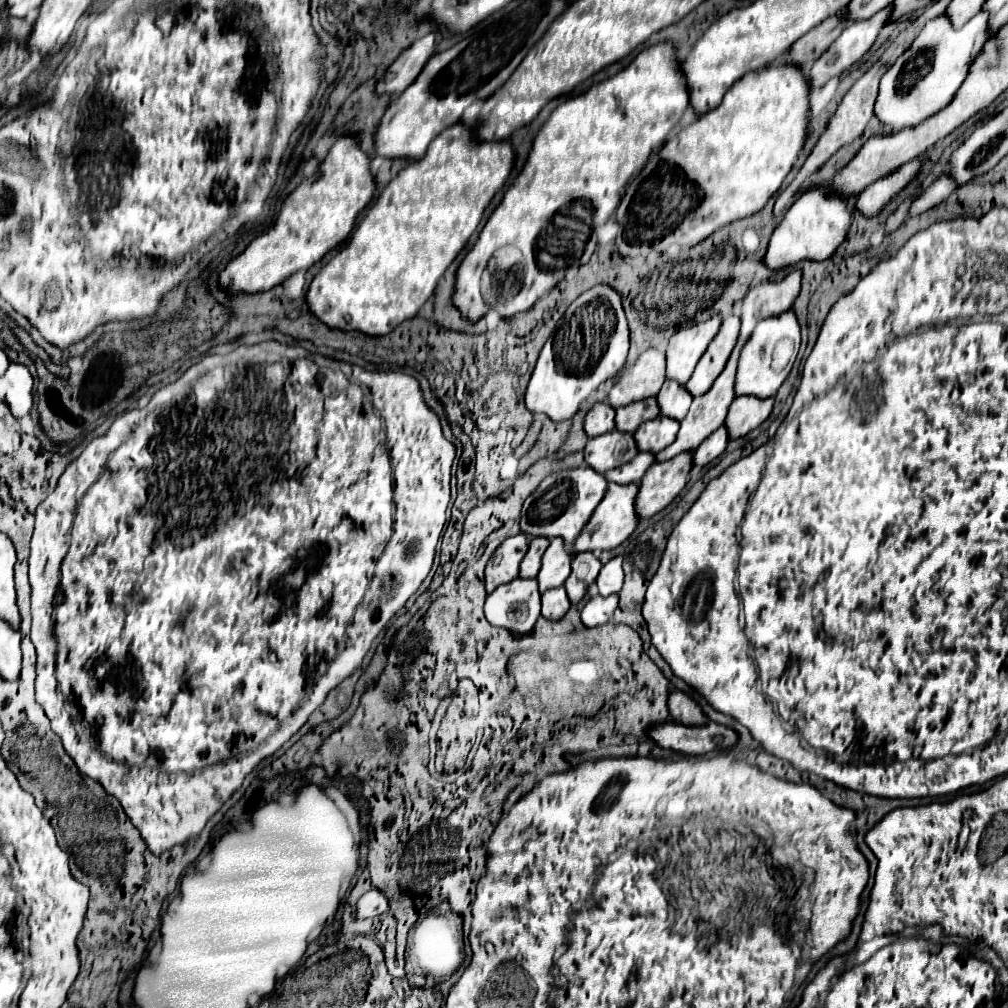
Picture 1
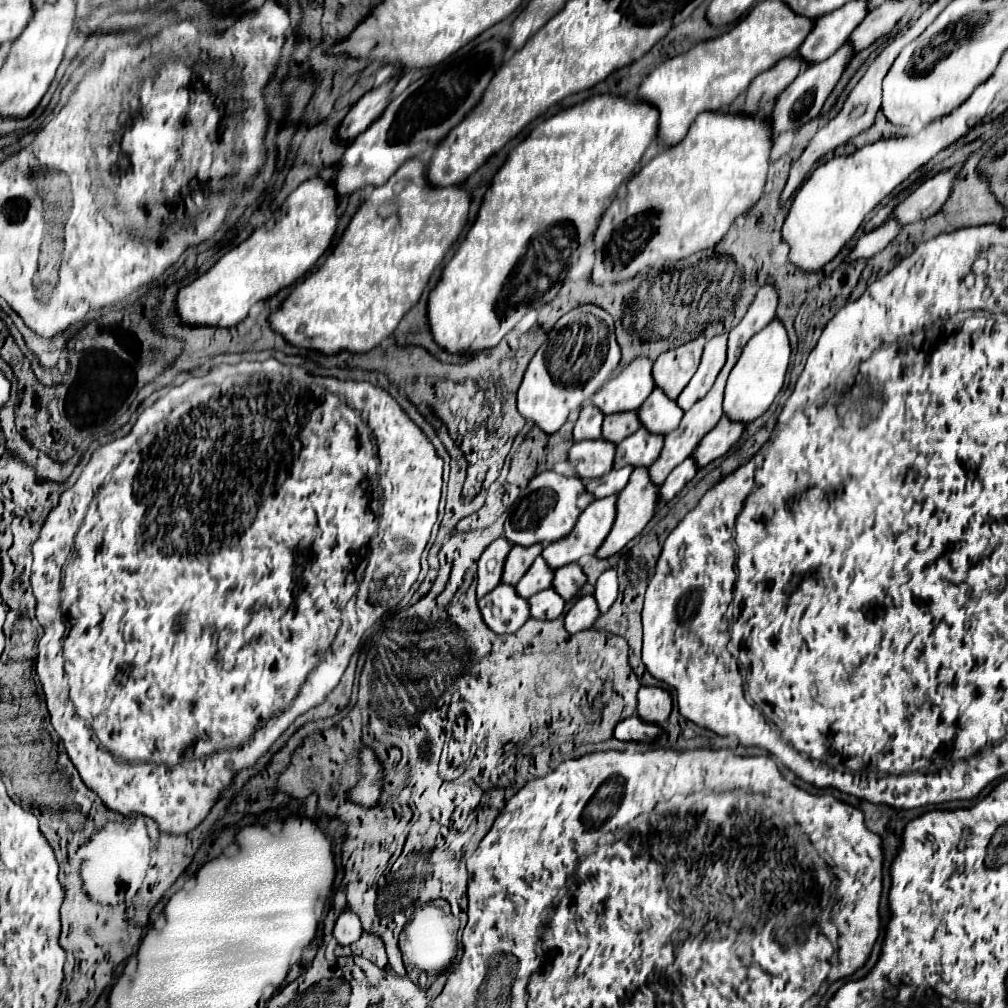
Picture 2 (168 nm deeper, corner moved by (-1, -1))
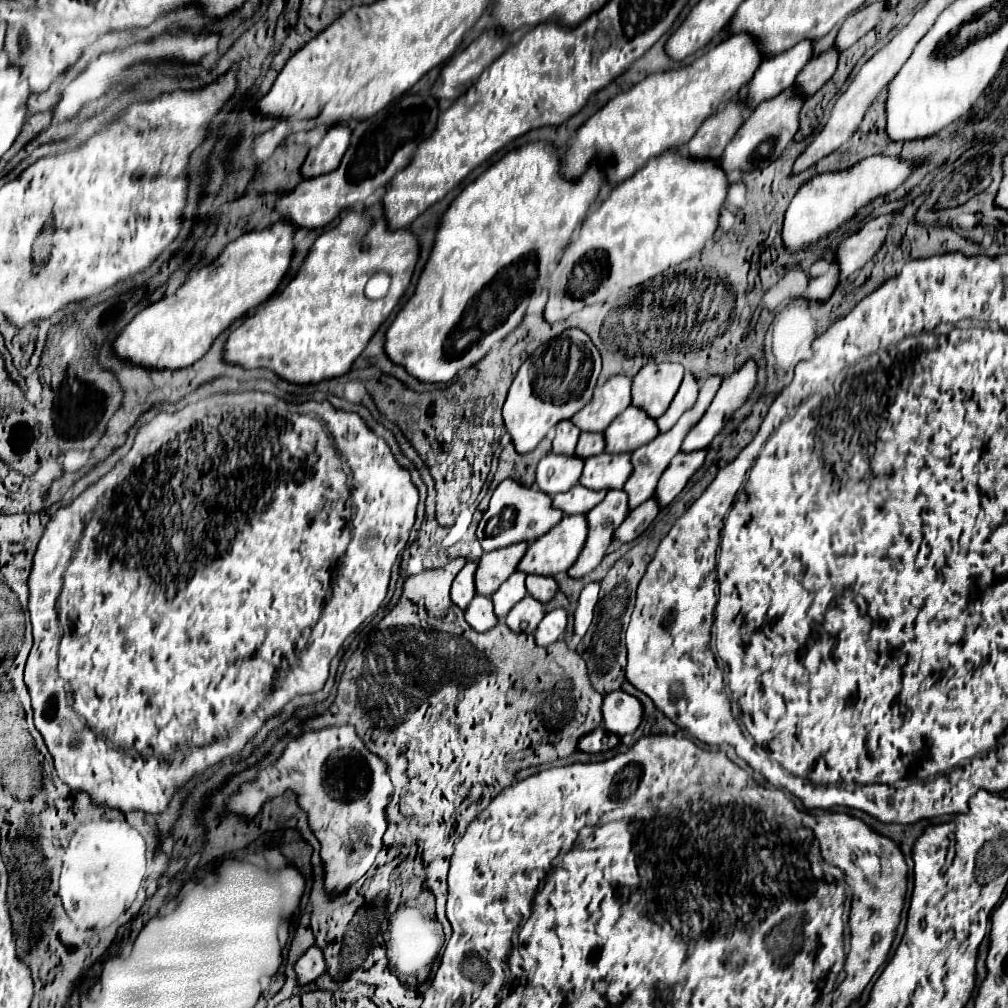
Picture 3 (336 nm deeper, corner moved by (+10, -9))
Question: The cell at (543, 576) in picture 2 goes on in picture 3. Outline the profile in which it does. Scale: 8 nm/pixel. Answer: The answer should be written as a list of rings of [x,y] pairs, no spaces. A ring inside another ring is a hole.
[[[515,571],[491,597],[493,607],[495,607],[495,615],[499,615],[499,619],[505,619],[507,613],[515,607],[515,603],[519,603],[525,595],[527,595],[527,587],[525,587],[525,573],[523,571]]]

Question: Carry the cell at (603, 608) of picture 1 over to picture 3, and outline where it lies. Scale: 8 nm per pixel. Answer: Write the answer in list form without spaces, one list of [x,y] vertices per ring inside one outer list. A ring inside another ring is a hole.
[[[565,609],[549,611],[537,627],[537,633],[535,633],[537,645],[541,645],[541,647],[553,645],[555,641],[559,641],[563,637],[565,629],[567,629],[567,611]]]

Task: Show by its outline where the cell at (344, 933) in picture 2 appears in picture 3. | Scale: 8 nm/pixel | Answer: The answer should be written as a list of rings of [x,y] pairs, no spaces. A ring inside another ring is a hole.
[[[313,945],[307,949],[307,953],[297,961],[295,965],[295,971],[299,975],[299,981],[301,985],[309,983],[309,981],[315,981],[323,971],[327,969],[325,965],[325,957],[323,957],[323,949],[319,945]]]

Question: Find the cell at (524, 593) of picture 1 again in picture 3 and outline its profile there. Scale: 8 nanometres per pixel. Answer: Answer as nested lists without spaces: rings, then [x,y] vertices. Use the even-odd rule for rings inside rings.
[[[475,595],[471,605],[465,609],[465,621],[479,633],[491,631],[499,623],[499,619],[493,611],[493,601],[489,597]]]

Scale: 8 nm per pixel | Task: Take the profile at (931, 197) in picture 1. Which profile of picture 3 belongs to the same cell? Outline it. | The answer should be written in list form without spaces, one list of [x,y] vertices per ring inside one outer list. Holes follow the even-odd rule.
[[[833,261],[825,273],[811,277],[809,287],[807,287],[807,291],[803,293],[803,297],[813,299],[813,301],[825,301],[825,299],[831,297],[831,293],[833,293],[835,287],[839,285],[839,279],[841,279],[839,263]]]

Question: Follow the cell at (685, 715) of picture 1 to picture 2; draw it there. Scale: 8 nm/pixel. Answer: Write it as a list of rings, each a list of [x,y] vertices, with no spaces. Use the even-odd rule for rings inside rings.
[[[640,687],[636,695],[636,711],[642,721],[662,725],[672,711],[670,693],[658,687]]]

